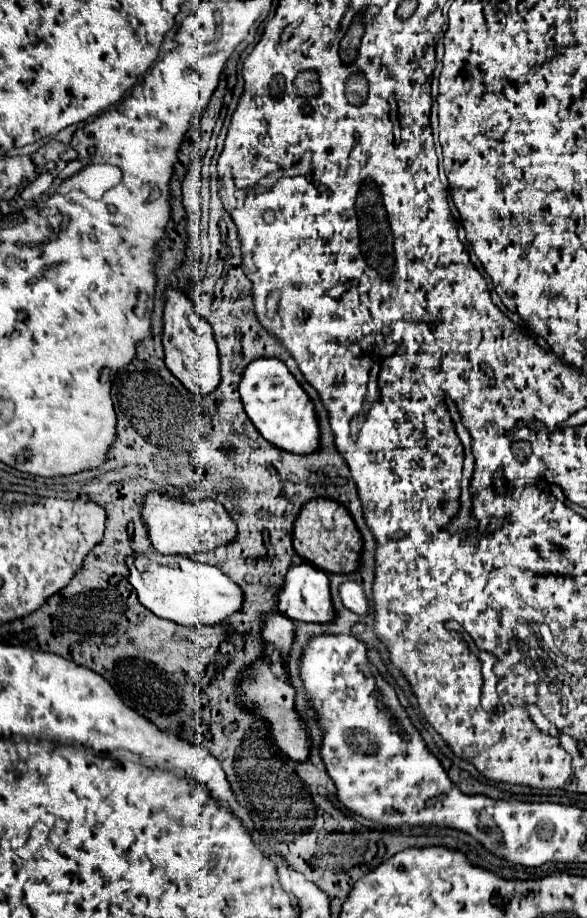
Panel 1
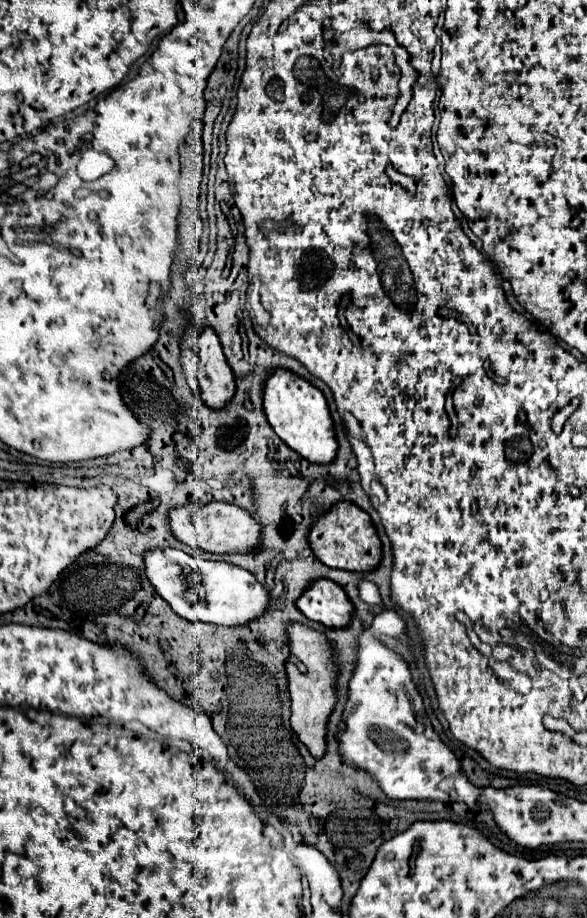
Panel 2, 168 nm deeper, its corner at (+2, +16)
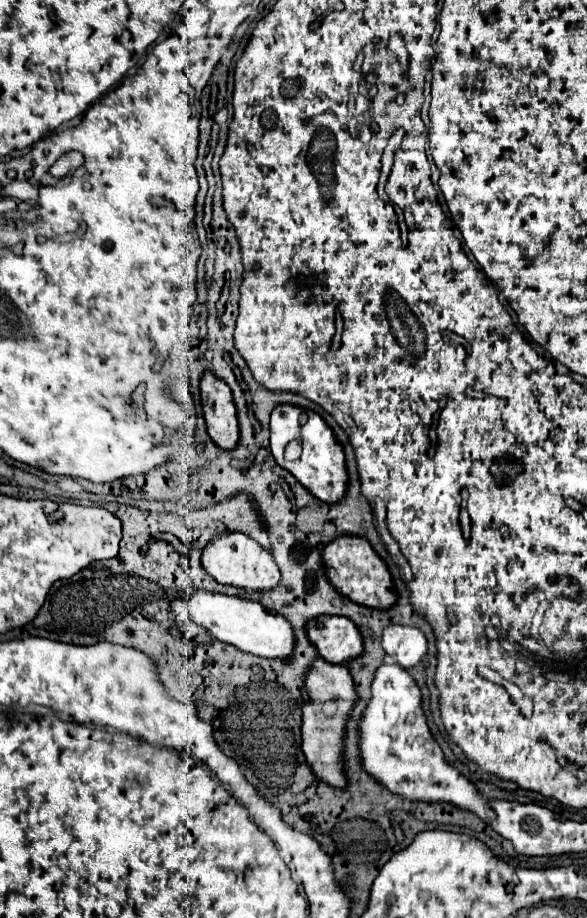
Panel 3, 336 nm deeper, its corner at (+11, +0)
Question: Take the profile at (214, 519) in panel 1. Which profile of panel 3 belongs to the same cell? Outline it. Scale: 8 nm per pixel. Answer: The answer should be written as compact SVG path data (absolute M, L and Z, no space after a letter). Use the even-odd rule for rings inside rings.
M238 532L220 536L220 540L212 540L212 544L202 554L202 566L210 576L216 578L216 582L244 590L272 590L278 586L280 580L280 570L272 554L256 544L252 538Z

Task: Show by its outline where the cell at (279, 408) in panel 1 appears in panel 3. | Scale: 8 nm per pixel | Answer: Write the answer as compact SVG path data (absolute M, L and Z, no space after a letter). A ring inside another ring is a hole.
M290 404L278 406L272 412L272 420L270 420L270 448L276 462L284 470L288 470L304 488L308 488L310 494L314 494L318 500L326 504L336 504L344 498L348 488L348 468L346 468L344 448L342 444L338 444L330 426L316 412L306 408L296 408ZM294 438L302 440L302 456L296 462L288 462L284 460L284 448Z

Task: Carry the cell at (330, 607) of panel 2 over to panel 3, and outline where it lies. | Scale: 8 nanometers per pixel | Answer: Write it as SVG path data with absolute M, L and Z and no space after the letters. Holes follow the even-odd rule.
M320 616L320 620L312 620L312 624L308 624L308 636L320 656L334 664L354 660L364 652L360 630L344 616Z

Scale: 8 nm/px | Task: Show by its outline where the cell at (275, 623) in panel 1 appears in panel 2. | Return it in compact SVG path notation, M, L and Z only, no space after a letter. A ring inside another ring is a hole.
M289 622L287 626L289 648L307 668L307 674L301 674L291 662L285 664L287 680L289 680L289 698L291 698L291 728L297 738L309 748L315 758L321 758L325 752L325 726L327 718L335 706L335 680L337 680L337 666L331 654L331 646L325 634L315 632L309 626L299 622Z

